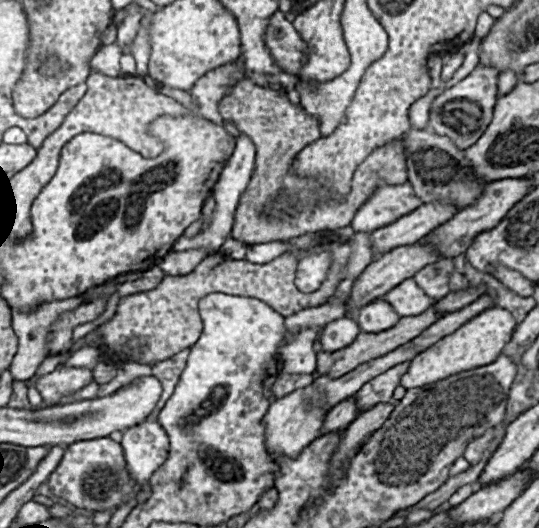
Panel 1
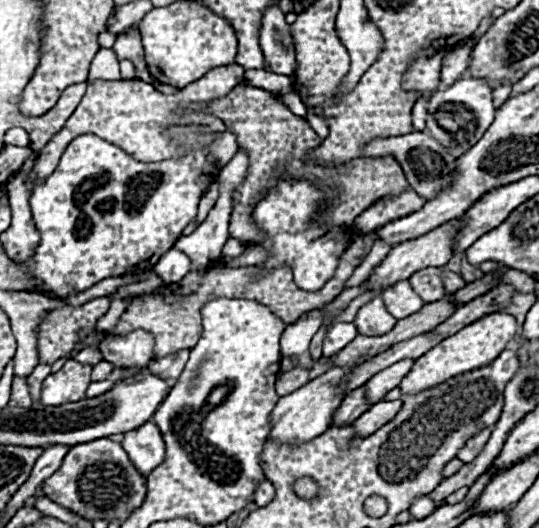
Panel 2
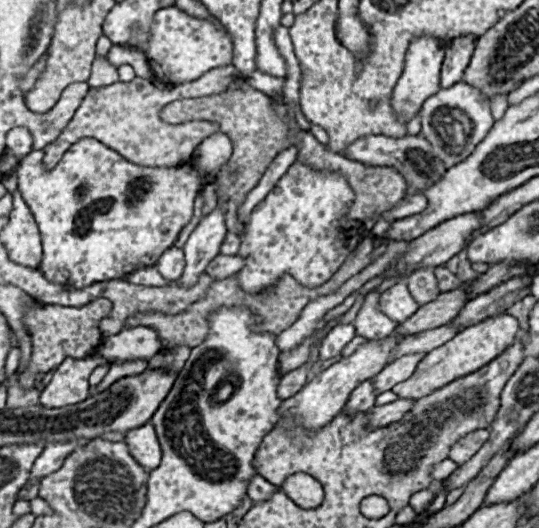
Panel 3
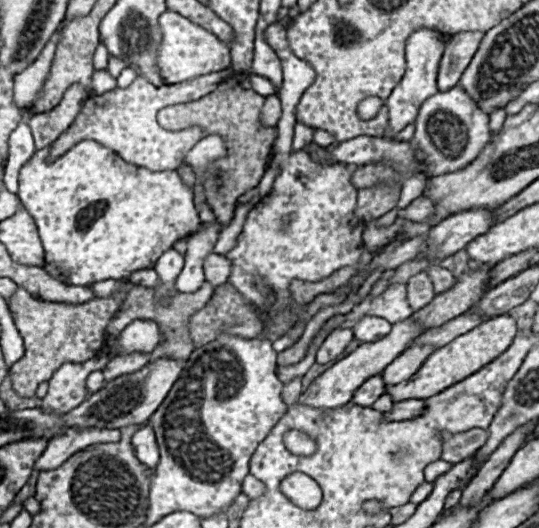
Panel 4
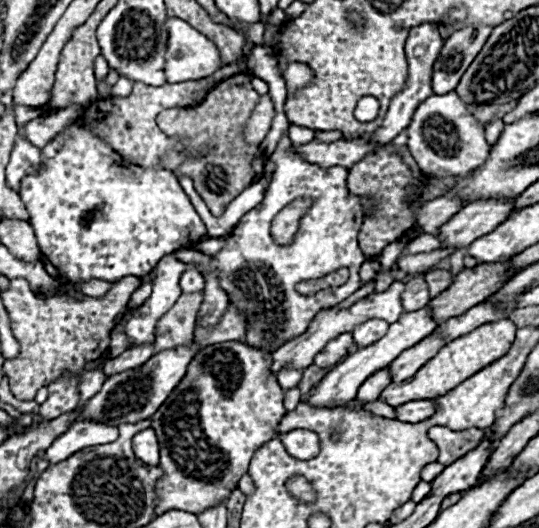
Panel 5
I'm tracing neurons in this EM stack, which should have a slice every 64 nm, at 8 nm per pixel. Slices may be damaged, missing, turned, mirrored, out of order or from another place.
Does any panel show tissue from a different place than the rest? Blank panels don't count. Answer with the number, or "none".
none

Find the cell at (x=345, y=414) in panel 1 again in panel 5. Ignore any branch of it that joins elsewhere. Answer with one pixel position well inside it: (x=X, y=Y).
(x=369, y=393)

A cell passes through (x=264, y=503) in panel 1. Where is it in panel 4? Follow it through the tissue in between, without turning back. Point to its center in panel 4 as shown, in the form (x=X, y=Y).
(x=253, y=488)

